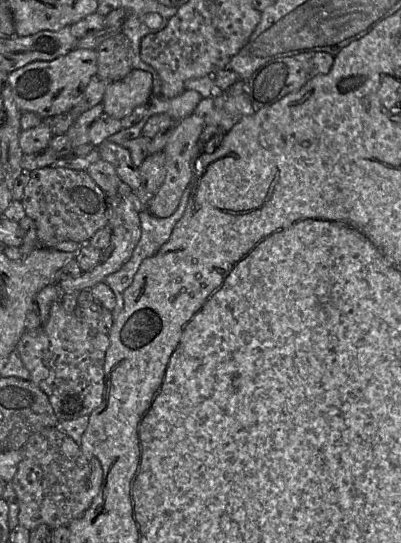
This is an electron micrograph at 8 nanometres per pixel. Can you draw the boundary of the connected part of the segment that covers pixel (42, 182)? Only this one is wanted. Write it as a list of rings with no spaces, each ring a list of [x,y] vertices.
[[[49,166],[31,171],[28,176],[21,202],[26,216],[36,224],[38,245],[42,249],[53,249],[57,244],[68,241],[87,244],[98,230],[108,225],[107,196],[86,171]]]

